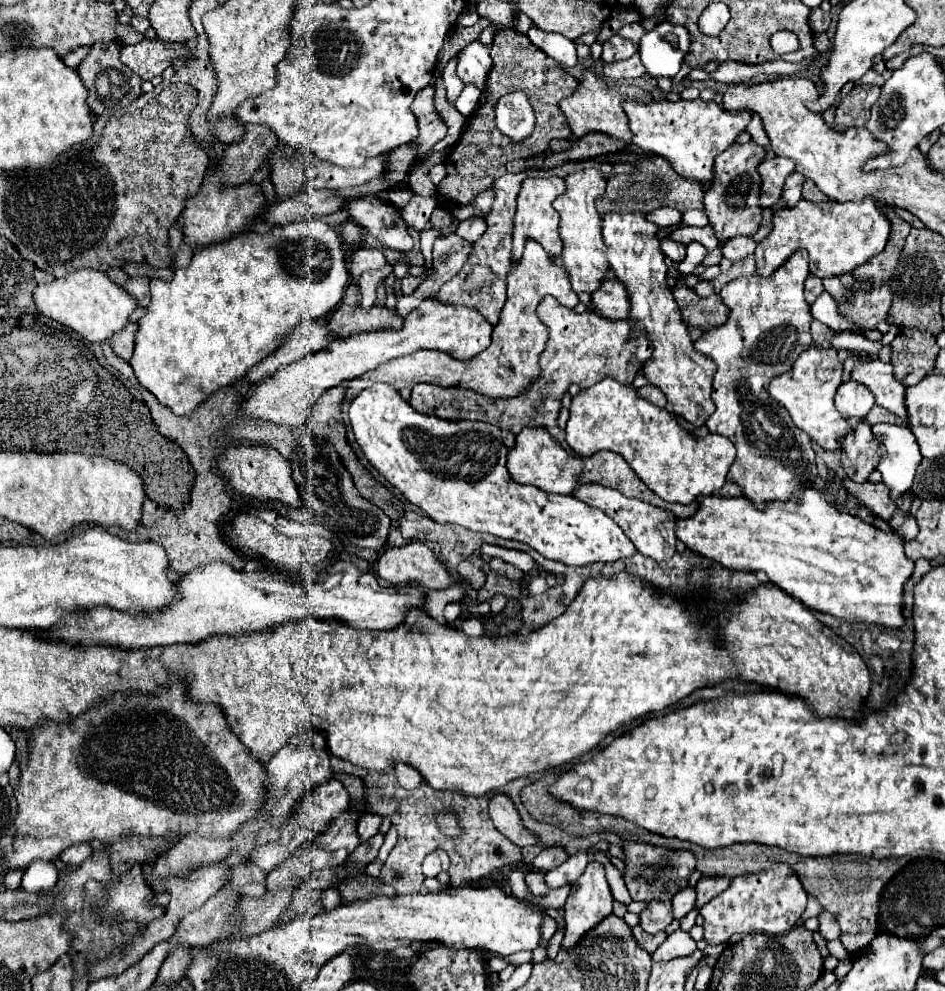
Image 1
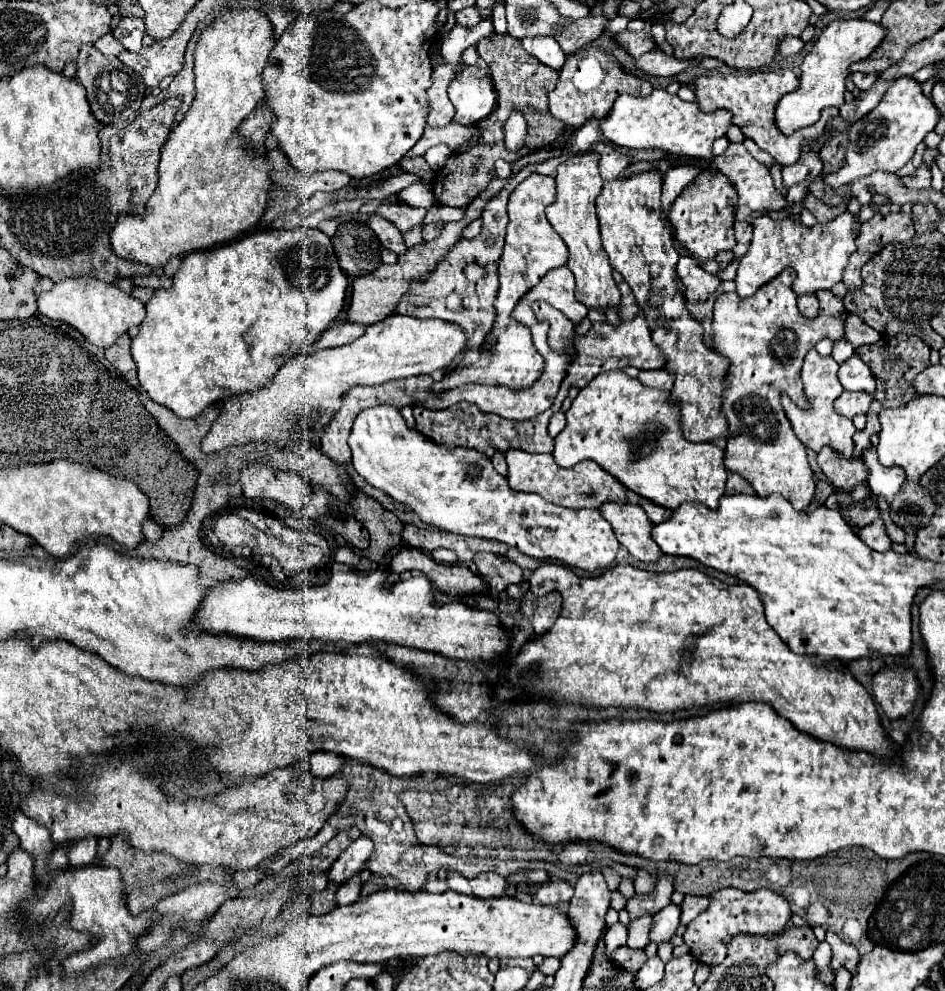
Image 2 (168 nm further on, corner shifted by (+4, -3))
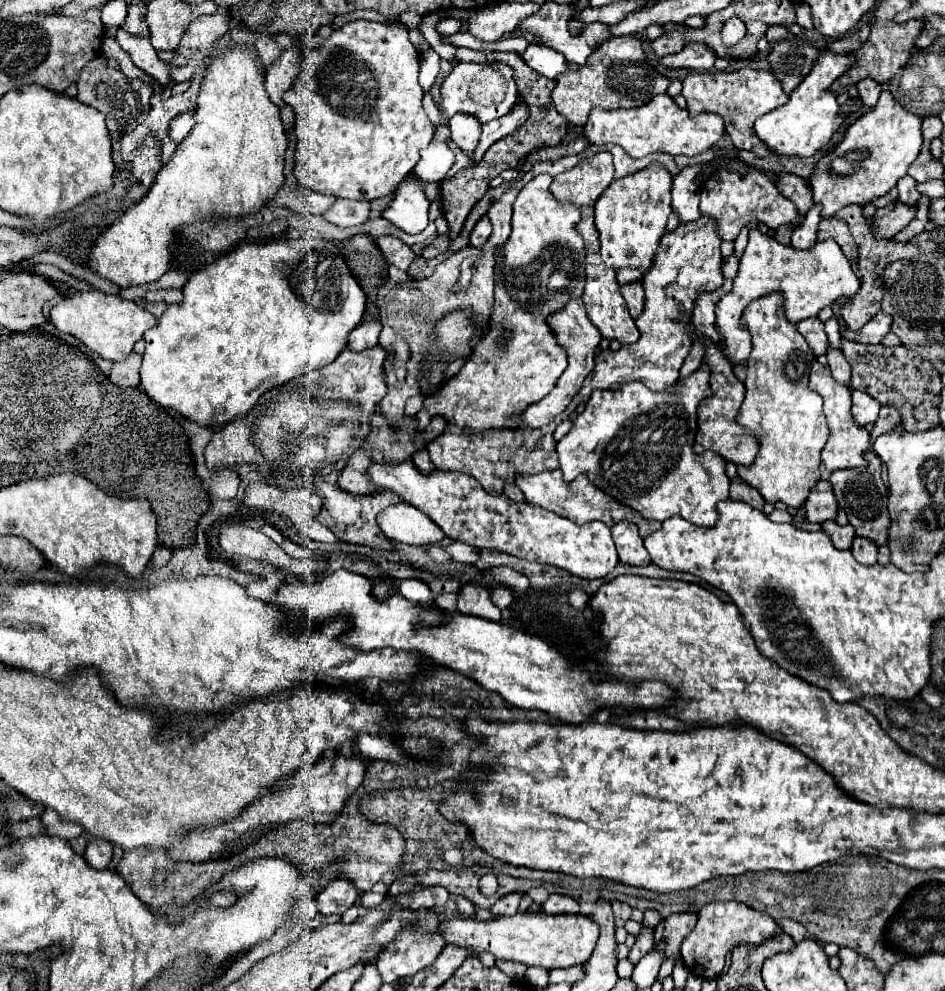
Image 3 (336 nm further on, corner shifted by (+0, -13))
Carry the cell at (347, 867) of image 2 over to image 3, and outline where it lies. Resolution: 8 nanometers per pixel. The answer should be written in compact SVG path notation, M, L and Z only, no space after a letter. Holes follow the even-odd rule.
M334 880L318 894L318 912L322 916L342 916L358 900L358 890L348 880Z

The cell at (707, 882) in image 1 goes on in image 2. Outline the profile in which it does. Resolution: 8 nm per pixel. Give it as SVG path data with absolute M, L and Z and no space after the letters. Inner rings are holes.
M686 896L684 902L680 904L680 908L682 908L680 922L682 924L692 922L700 912L704 912L708 908L708 904L710 904L710 898L708 896L706 898L704 896Z

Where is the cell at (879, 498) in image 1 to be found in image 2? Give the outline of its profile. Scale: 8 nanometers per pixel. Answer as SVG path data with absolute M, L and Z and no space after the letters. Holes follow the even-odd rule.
M838 492L838 502L846 508L848 522L856 526L866 526L872 524L876 518L880 518L880 508L874 504L872 498L866 498L862 502L852 502L850 492Z

